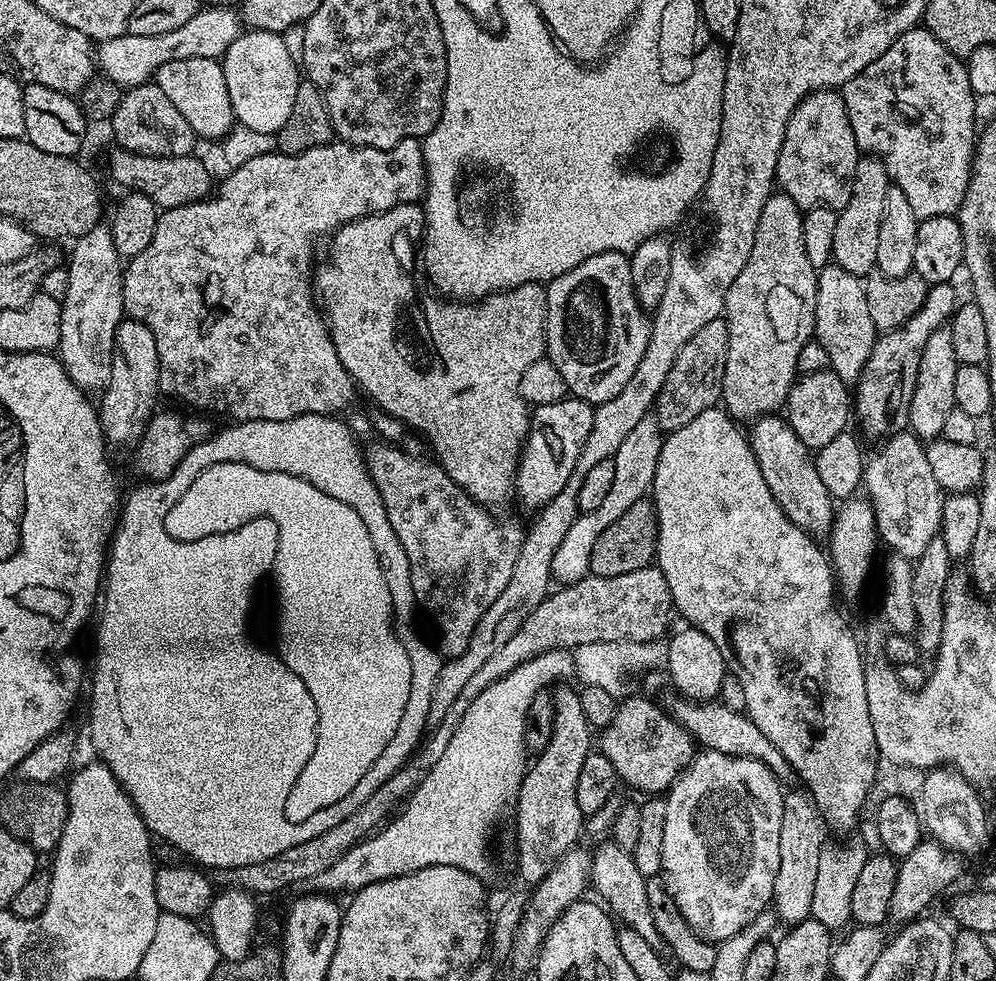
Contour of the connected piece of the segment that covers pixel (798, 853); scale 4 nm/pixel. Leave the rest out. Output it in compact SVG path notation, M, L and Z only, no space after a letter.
M787 791L783 798L781 833L778 834L778 871L772 895L772 908L777 919L788 926L809 919L819 857L824 851L824 828L819 813L811 799L800 792Z

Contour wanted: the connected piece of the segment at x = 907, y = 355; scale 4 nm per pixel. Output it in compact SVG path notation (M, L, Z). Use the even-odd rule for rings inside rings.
M931 285L922 306L906 323L877 335L869 360L865 362L864 369L854 383L854 416L860 419L860 426L866 433L888 438L908 428L910 398L914 398L922 350L930 334L934 334L934 330L943 327L946 322L944 291L945 285Z

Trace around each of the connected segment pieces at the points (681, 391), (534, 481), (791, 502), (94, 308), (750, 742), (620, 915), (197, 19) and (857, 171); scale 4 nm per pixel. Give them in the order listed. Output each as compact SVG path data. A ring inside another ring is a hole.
M723 319L706 322L702 330L698 330L686 346L674 358L674 366L670 366L670 374L666 374L666 382L660 387L654 405L654 419L665 433L686 426L702 414L702 410L710 410L721 403L722 374L726 366L726 350L728 349L728 325Z
M575 398L535 405L514 481L515 495L520 495L526 507L533 510L543 508L546 502L550 502L550 498L554 498L554 494L558 494L558 490L562 490L562 486L566 486L570 474L574 474L578 454L582 454L582 446L590 434L593 411L593 405Z
M780 414L757 416L750 424L750 443L758 470L762 470L762 478L766 478L766 486L770 486L770 494L782 506L786 518L813 538L827 537L832 530L833 498L818 478L815 455L794 434L787 419Z
M101 222L86 234L75 237L66 267L70 286L60 310L58 355L72 381L85 393L99 393L110 378L112 355L116 345L116 327L125 319L124 268L114 246L112 229Z
M676 698L672 708L670 707L670 715L688 731L701 749L717 752L718 754L730 754L731 756L757 760L765 764L777 778L784 778L784 775L789 775L788 763L786 758L782 758L778 746L774 746L774 742L770 742L770 738L766 738L766 734L762 734L762 730L758 730L758 726L754 726L752 719L744 712L735 712L719 702L689 702L683 698Z
M611 842L600 844L596 849L593 847L590 853L592 865L589 868L588 879L591 891L594 890L601 896L599 899L621 925L633 928L640 937L646 938L646 942L650 942L652 948L663 949L662 934L658 934L658 930L655 929L654 918L650 915L650 904L646 902L646 877L638 874L638 866L634 866L632 854Z
M201 7L190 22L178 26L178 30L169 30L166 34L127 34L99 41L95 49L96 63L99 71L108 80L120 85L121 89L137 88L139 84L149 83L156 71L166 62L178 62L178 58L210 58L223 57L224 52L241 36L241 17L228 8Z
M861 155L854 166L850 202L846 202L846 206L838 212L838 227L834 233L832 251L834 264L859 278L867 277L876 267L878 230L882 227L882 210L886 210L886 190L889 187L888 171L884 163L877 156Z

